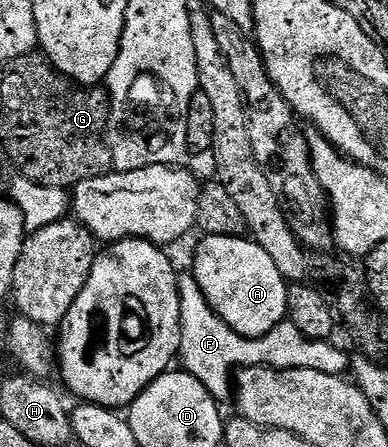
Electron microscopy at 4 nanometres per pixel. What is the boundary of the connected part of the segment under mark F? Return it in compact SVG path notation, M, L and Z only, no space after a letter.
M183 274L179 276L179 305L181 306L181 342L179 343L179 356L181 361L183 360L182 367L189 373L193 378L197 378L201 382L201 386L205 386L205 390L209 390L209 394L214 400L220 402L230 401L233 396L233 373L240 366L246 366L249 368L258 368L260 366L264 368L312 368L313 370L321 370L321 374L333 374L334 376L343 376L346 373L347 368L347 356L339 348L334 348L334 343L325 340L311 340L305 334L301 334L301 330L297 330L297 326L290 322L284 322L279 324L275 329L269 330L262 339L251 340L242 337L241 334L237 334L229 325L225 323L211 308L209 302L206 301L205 294L202 293L201 288L195 281L195 278L191 274Z

